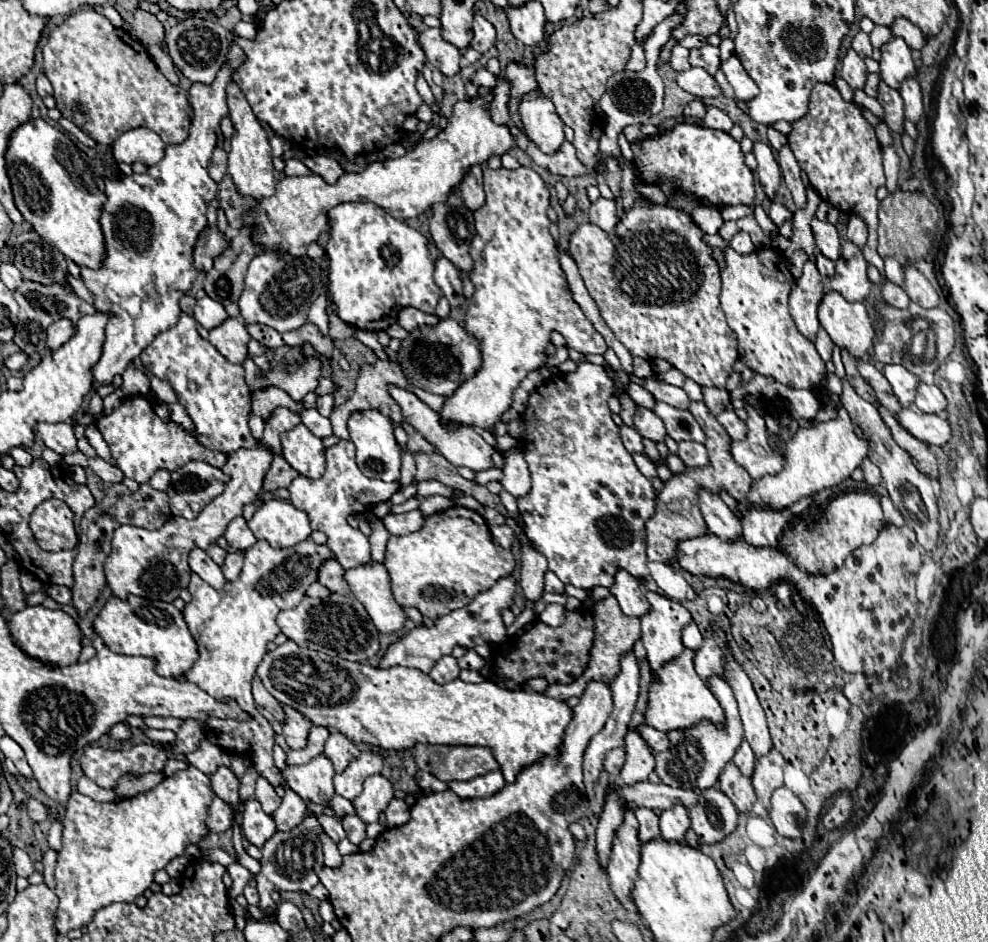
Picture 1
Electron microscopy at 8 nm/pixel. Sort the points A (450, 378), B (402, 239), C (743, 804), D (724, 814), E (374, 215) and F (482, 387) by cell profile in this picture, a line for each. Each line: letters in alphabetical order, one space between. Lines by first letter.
A
B E
C
D
F

